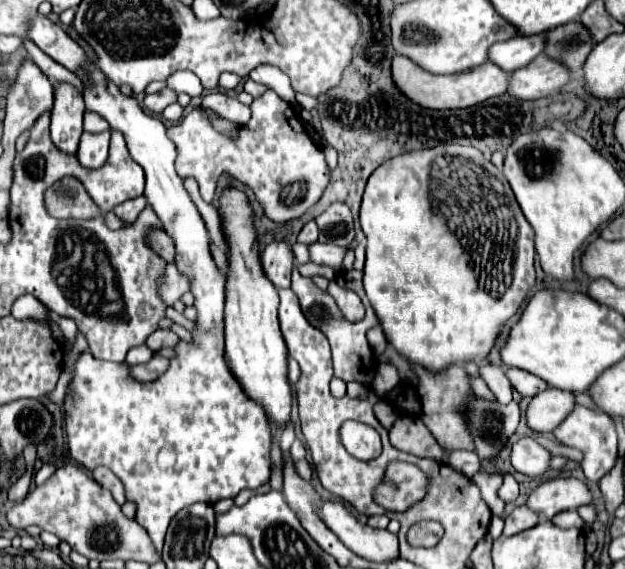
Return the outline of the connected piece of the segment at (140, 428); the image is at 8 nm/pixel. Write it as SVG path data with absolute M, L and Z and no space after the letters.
M37 16L35 20L33 20L33 28L29 30L29 34L27 34L27 38L31 38L47 56L51 56L55 62L59 62L61 66L65 66L67 70L71 70L71 72L79 72L79 68L87 74L87 82L83 82L83 98L85 98L85 106L87 106L87 110L93 110L93 112L97 112L97 114L101 114L107 122L109 122L109 126L113 128L113 130L119 130L123 136L125 136L125 142L127 142L127 148L129 148L129 154L131 154L131 158L145 170L145 176L147 176L147 186L145 186L145 196L147 196L147 204L157 212L157 216L161 218L161 222L163 222L163 228L165 228L165 232L175 240L175 248L177 248L177 268L179 268L179 272L183 272L183 274L187 274L189 276L189 280L191 280L191 292L193 292L193 296L195 296L195 308L197 308L197 312L199 312L199 316L197 316L197 330L193 332L193 344L185 344L185 342L179 342L177 346L175 346L175 350L177 350L177 358L173 358L171 360L171 366L169 366L169 370L165 372L165 374L161 374L157 380L153 380L153 382L139 382L139 380L135 380L131 374L129 374L129 364L127 362L121 362L121 364L115 364L115 362L103 362L103 360L97 360L97 358L93 358L93 354L87 350L87 352L83 352L83 354L79 354L77 356L77 360L73 362L73 378L71 378L71 382L69 382L69 386L67 386L67 396L65 396L65 424L67 424L67 444L69 444L69 456L73 458L73 462L77 462L77 466L81 466L81 468L85 468L85 470L95 470L97 466L107 466L121 482L123 482L123 486L125 486L125 498L129 500L129 502L135 502L135 508L137 508L137 512L135 512L135 520L149 532L149 536L151 536L151 540L153 540L153 544L155 544L155 548L161 552L161 548L163 548L163 538L165 538L165 532L167 532L167 526L169 526L169 522L171 522L171 518L181 510L181 508L185 508L185 506L189 506L189 504L195 504L195 502L205 502L205 504L215 504L217 500L223 500L223 498L235 498L241 490L245 490L245 488L259 488L261 484L265 484L265 482L269 482L269 474L271 474L271 460L269 460L269 444L271 444L271 428L269 428L269 422L267 422L267 416L265 416L265 412L261 410L261 406L257 406L251 398L245 398L245 392L241 392L241 386L239 386L239 382L233 378L233 374L229 372L229 368L227 368L227 364L225 364L225 360L223 360L223 304L225 304L225 276L221 276L219 274L219 270L217 270L217 266L215 266L215 262L213 262L213 258L211 258L211 252L209 252L209 234L207 234L207 228L205 228L205 222L203 222L203 218L201 218L201 214L197 212L197 208L195 208L195 204L191 202L191 198L189 198L189 194L187 194L187 190L183 188L183 180L177 176L177 172L175 172L175 156L177 156L177 152L175 152L175 146L173 146L173 142L169 142L169 138L167 138L167 134L165 134L165 124L159 120L159 118L153 118L153 116L149 116L149 114L145 114L143 110L141 110L141 106L139 106L139 102L135 100L135 96L125 96L113 82L109 82L107 78L105 78L105 74L101 72L101 70L97 70L97 66L87 58L87 54L85 54L85 50L75 42L75 40L71 40L71 36L59 26L59 24L55 24L55 22L51 22L47 16Z

